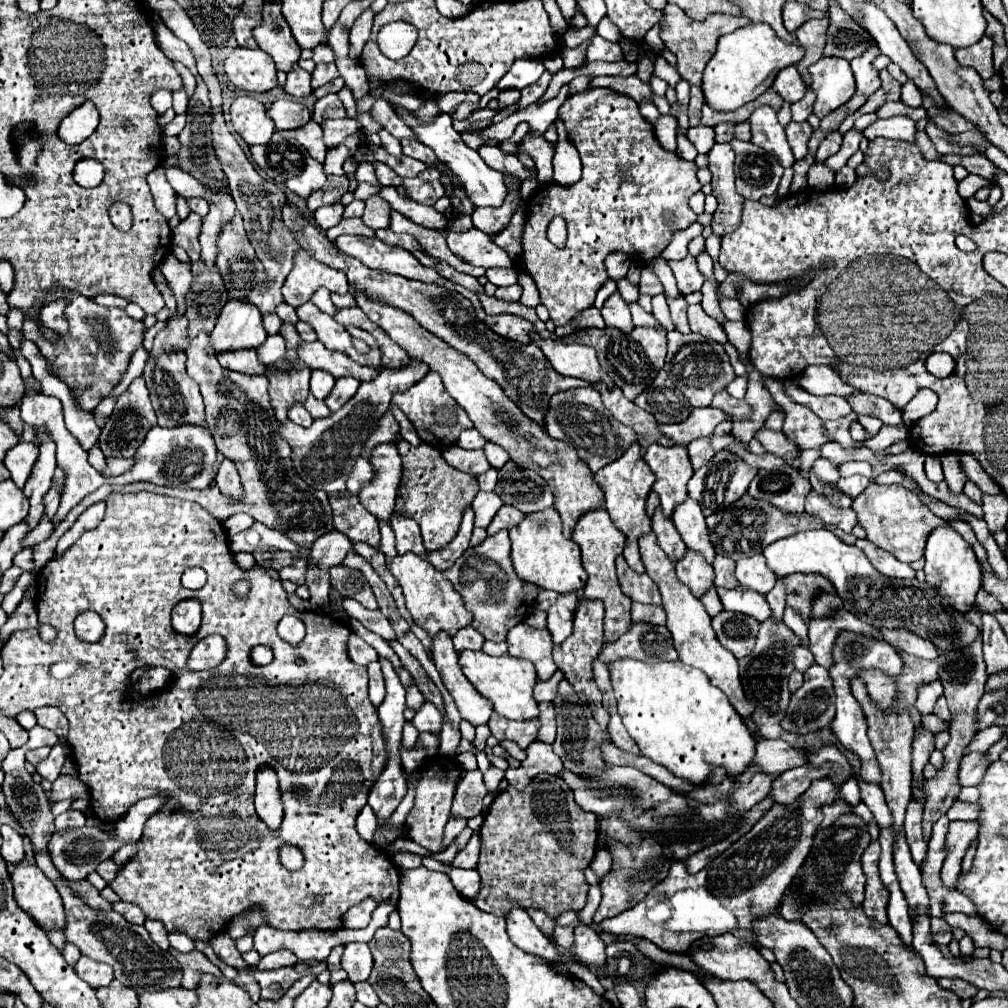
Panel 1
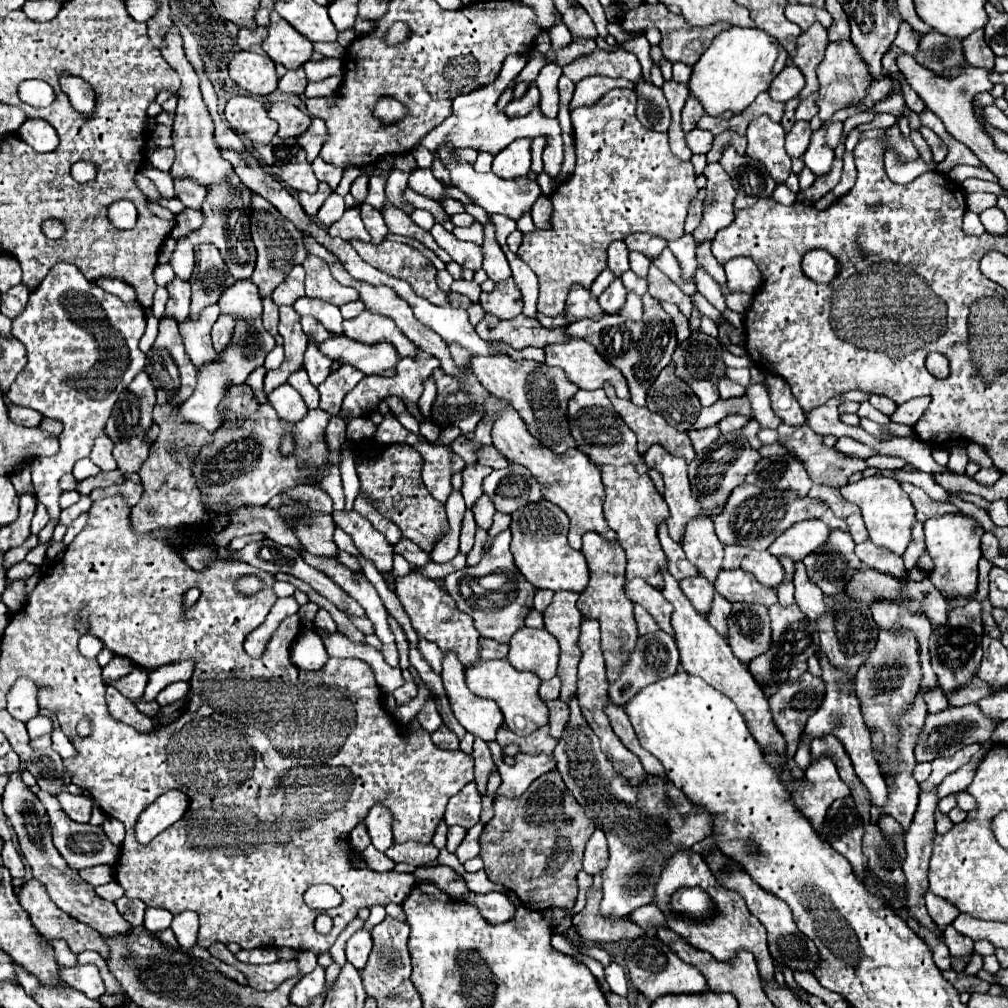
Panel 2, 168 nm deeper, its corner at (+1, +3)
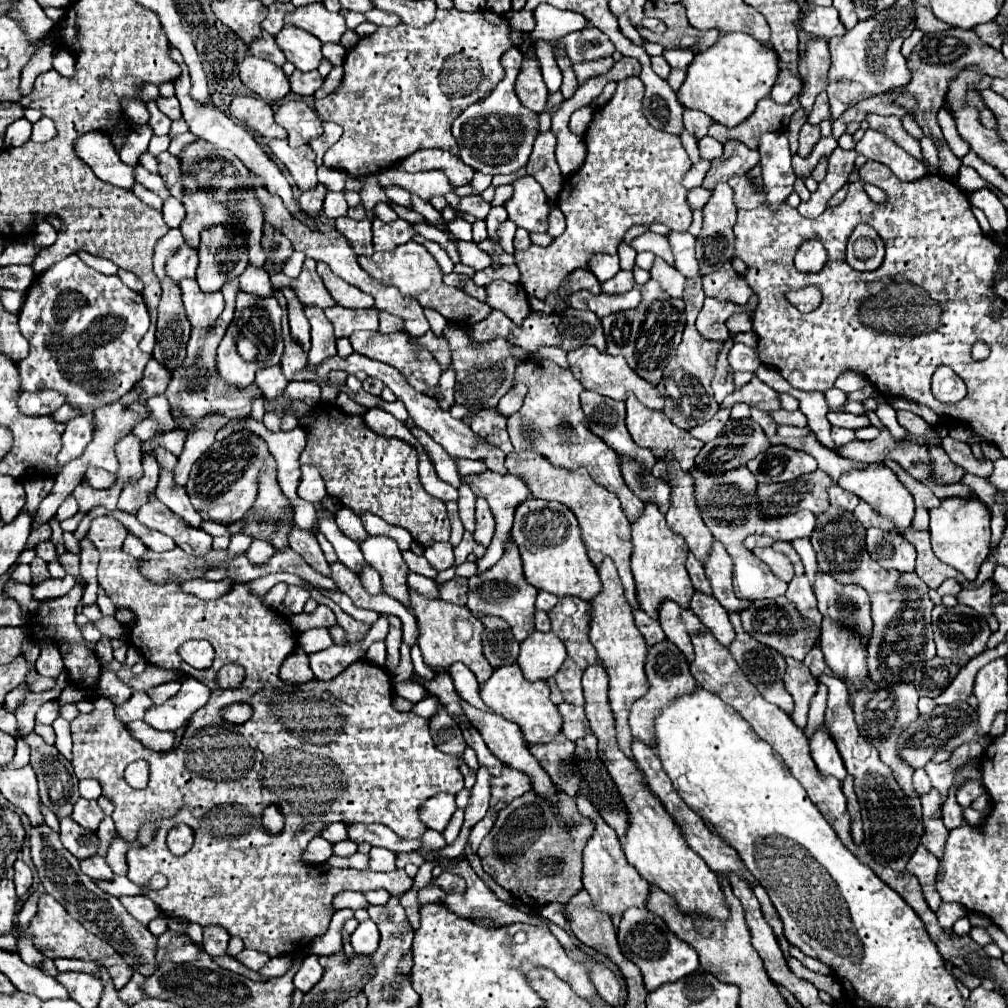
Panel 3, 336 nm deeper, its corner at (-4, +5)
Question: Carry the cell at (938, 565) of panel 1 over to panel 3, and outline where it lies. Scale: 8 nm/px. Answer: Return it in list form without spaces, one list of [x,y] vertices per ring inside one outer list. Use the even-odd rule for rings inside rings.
[[[945,498],[941,504],[931,512],[931,544],[933,552],[941,562],[947,562],[955,570],[959,570],[967,580],[975,580],[979,566],[989,554],[989,544],[991,544],[991,530],[989,530],[989,520],[991,512],[989,508],[977,500],[963,500],[963,498]]]

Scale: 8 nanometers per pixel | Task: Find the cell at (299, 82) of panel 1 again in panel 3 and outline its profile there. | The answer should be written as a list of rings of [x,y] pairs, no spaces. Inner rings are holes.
[[[295,70],[291,74],[289,82],[291,82],[291,90],[295,94],[301,94],[301,96],[313,96],[323,86],[323,78],[317,70],[311,70],[311,72]]]

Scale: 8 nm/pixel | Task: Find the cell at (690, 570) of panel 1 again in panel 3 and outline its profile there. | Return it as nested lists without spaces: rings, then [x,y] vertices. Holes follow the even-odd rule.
[[[695,592],[691,600],[691,610],[725,648],[735,640],[735,630],[729,622],[729,614],[727,610],[723,610],[723,606],[713,596]]]

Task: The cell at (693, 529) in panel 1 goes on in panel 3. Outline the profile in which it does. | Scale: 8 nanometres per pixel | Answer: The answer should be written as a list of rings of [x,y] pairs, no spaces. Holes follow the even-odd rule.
[[[721,542],[713,544],[713,550],[709,554],[709,560],[705,562],[705,574],[711,582],[711,590],[713,596],[717,598],[717,602],[727,610],[727,612],[743,612],[747,606],[751,606],[751,602],[747,600],[739,600],[733,594],[733,586],[731,586],[731,572],[733,572],[733,562],[731,556],[727,554],[725,546]]]

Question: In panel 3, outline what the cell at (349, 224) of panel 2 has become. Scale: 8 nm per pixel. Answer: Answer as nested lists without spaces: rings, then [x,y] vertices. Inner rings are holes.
[[[343,216],[335,220],[335,228],[351,242],[357,256],[371,256],[375,252],[371,244],[371,222],[367,218],[357,222]]]

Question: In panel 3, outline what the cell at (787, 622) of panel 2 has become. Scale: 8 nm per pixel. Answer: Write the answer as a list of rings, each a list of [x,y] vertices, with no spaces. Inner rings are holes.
[[[803,574],[803,576],[795,576],[795,578],[789,582],[787,598],[797,604],[797,610],[801,612],[803,618],[821,624],[821,614],[819,614],[819,610],[817,610],[815,594],[813,594],[813,588],[811,588],[811,584],[809,584],[809,580],[807,580],[805,574]]]

